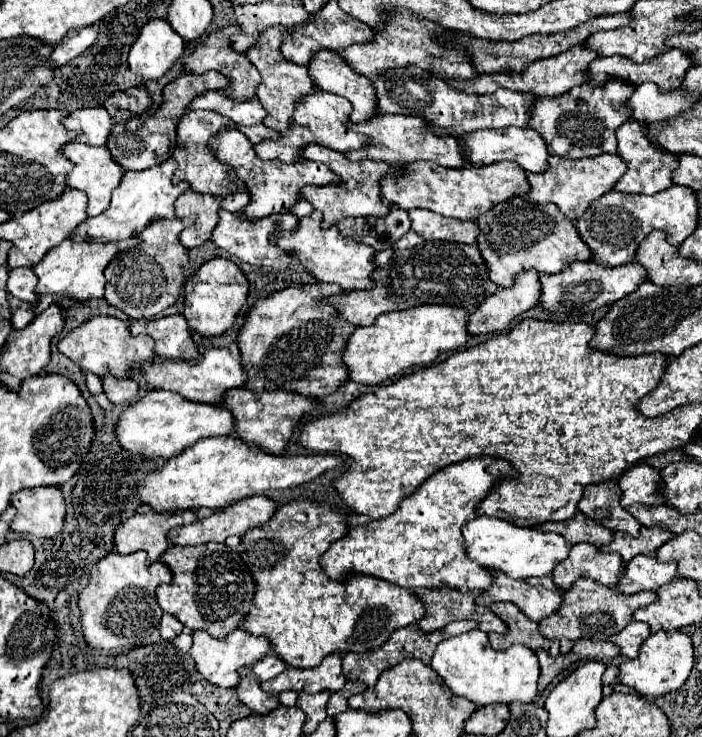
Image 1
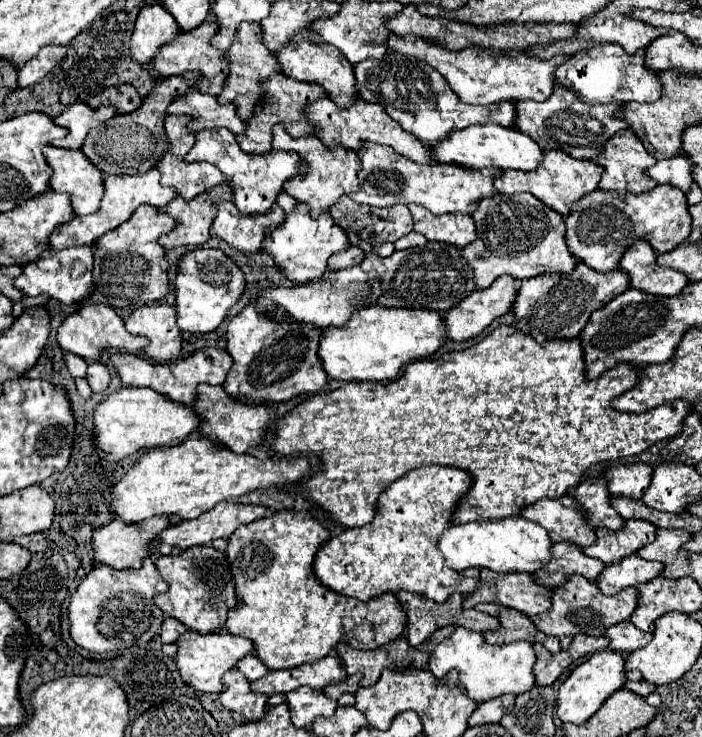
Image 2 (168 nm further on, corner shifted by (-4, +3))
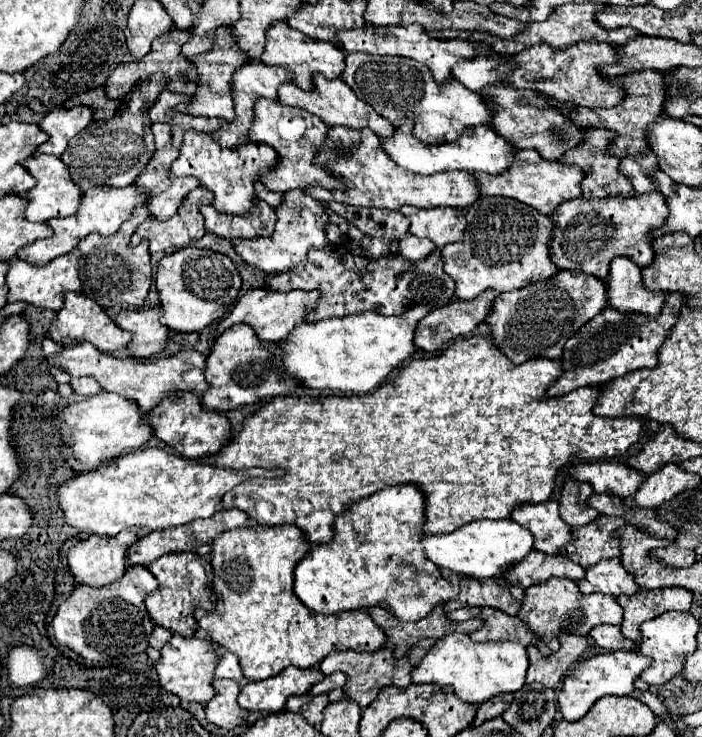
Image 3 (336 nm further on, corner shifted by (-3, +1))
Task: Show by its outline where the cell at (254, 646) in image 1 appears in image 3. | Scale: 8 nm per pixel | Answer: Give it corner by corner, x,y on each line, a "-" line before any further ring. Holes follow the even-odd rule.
177,633
171,637
171,641
161,649
161,659
155,663
155,669
159,673
161,685
169,691
179,695
181,699
207,703
215,697
213,679
215,679
215,667
221,661
221,653
215,641
211,639
197,639
197,637
179,637

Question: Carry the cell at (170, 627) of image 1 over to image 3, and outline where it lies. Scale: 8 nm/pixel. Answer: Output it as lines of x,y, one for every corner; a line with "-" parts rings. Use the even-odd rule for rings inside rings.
155,625
153,633
151,633
151,637
149,637
149,645
161,649
161,647
171,639
171,635
173,635
173,633
171,633
169,629
165,629
165,627
161,627
161,625

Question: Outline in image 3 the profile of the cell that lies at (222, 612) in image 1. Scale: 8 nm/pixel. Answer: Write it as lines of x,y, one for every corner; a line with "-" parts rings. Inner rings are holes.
171,553
171,555
155,559
153,563
147,565
147,569
159,581
157,593
151,593
151,597
145,599
147,611
153,617
153,621
157,625
167,627
173,633
179,633
179,635
185,635
185,637
193,637
195,631
197,631
197,627
199,627
197,619
195,619
195,609
205,609
205,611
213,613
215,611
215,603
217,603
215,589
213,589
213,567
211,567
211,563
207,559
203,559
203,557
199,557
197,553
-
193,559
201,561
201,565
205,567
205,573
209,577
209,581
199,591
191,591
189,573
187,573
187,567
185,567
187,561
193,561

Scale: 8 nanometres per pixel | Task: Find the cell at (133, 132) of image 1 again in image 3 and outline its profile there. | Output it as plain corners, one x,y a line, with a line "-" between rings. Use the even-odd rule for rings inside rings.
155,73
153,77
141,81
137,89
133,89
129,99
123,99
121,109
117,109
113,119
93,121
89,127
77,133
73,141
69,141
69,149
65,149
61,159
65,161
65,165
69,165
73,179
81,185
83,191
97,185
127,187
135,183
135,179
143,173
145,165
151,161
155,151
149,107
153,107
153,103
157,101
159,93
165,91
165,87
167,77
163,73

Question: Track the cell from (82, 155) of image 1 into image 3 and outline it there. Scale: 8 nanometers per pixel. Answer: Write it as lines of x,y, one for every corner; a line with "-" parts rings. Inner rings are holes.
37,153
37,155
29,157
29,159
25,159
23,165
37,179
37,185
27,193
29,207
27,207
25,217
29,221
33,221
33,223
45,223
45,221
49,221
53,217
71,217
73,213
77,213
77,209
81,205
83,193
81,193
79,185
73,181
73,177
69,173
69,167
59,157

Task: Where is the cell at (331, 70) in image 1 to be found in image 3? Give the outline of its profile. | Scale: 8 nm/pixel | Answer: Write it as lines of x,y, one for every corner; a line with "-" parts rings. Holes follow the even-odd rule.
273,23
273,27
267,33
267,45
261,55
261,61
269,67
283,67
293,73
293,81
305,89
315,89
315,75
321,73
325,79
339,79
345,69
345,53
337,49
333,43
315,41
305,37
301,31
289,27
287,23

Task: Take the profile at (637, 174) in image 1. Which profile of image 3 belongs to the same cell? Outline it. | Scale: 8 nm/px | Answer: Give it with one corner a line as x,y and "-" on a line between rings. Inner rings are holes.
591,129
585,137
585,141
575,147
573,151
567,151
559,161
567,165
579,165
585,171
583,181
583,197
609,197
609,195
621,195
621,197
633,197
635,189
631,181
619,171
619,159
609,153
611,143
615,141
613,131
609,129

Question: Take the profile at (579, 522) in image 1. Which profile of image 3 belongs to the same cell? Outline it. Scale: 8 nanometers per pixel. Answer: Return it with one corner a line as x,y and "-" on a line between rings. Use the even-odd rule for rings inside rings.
545,501
541,505
521,505
511,513
513,521
525,525
535,537
535,549
557,555
563,545
573,541
571,527
559,515
557,501

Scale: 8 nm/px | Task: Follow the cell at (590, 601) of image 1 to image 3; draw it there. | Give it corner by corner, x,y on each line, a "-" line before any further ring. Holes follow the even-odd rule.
549,579
541,585
533,585
525,591
525,599
521,605
521,611
517,615
525,627
545,641
547,647
553,651
559,649
559,637
563,633
575,633
575,635
589,635
589,631
601,623
611,623
611,625
621,625
623,621
623,609
617,603
613,595
601,595
601,593
591,593
583,595
577,587
575,581
569,579

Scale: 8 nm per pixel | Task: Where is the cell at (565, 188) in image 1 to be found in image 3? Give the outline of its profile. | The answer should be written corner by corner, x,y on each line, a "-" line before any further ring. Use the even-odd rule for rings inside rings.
521,149
517,153
517,161
513,163
513,169
501,173
501,175
489,175
489,173
475,173
479,181
481,195
489,197
513,197
521,203
527,203
535,207
543,215
553,215
555,209
569,199
575,199
581,195
581,181
585,179
585,173
575,165
563,165
559,161
547,161
533,149

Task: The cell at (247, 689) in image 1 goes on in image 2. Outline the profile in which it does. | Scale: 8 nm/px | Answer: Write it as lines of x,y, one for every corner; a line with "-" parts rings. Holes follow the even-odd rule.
232,669
222,677
226,691
220,693
220,703
232,711
240,713
248,721
258,721
264,717
264,707
268,697
266,695
256,695
250,691
250,683
240,675
240,671

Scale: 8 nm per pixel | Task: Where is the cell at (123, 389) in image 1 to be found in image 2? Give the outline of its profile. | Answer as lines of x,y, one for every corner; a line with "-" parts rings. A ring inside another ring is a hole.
102,363
90,365
90,367
88,367
86,381
88,381
88,385
90,385
92,391
96,391
96,393
106,391
108,385
110,385
110,373
108,373
106,365
102,365

